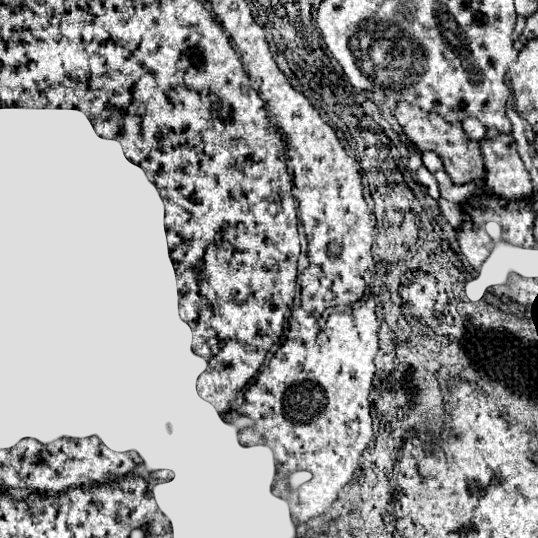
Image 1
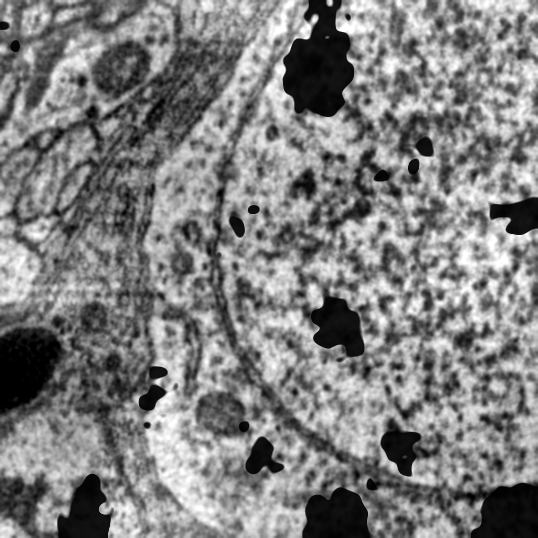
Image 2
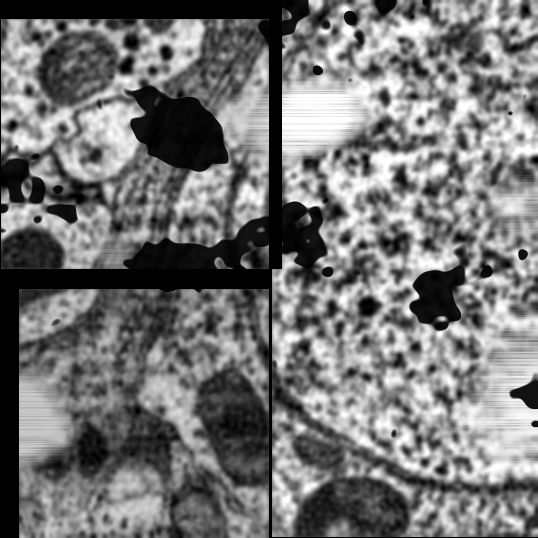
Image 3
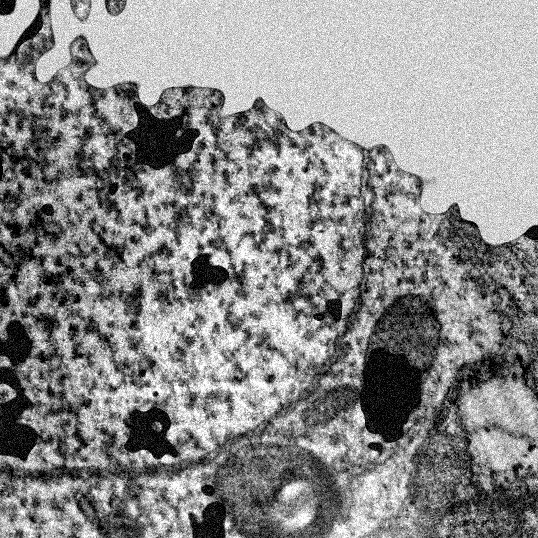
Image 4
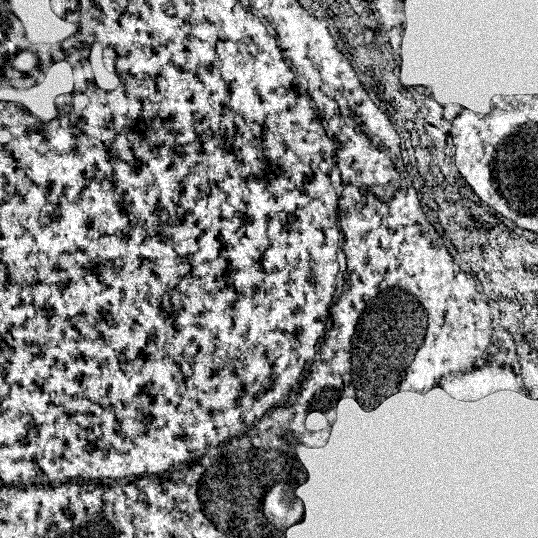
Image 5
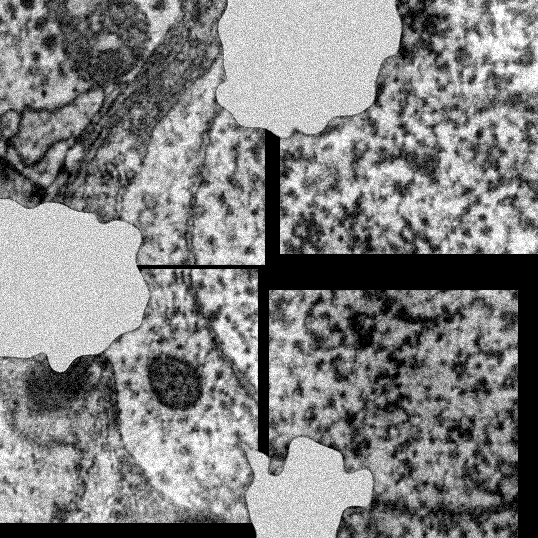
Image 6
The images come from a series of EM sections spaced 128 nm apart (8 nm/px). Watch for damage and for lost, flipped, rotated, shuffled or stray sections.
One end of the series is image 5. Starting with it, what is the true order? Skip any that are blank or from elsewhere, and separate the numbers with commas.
5, 4, 3, 6, 1, 2

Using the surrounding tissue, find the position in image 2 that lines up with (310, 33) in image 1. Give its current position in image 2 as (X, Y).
(198, 42)

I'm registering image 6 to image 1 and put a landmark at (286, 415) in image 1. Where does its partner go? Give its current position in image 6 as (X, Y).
(198, 396)

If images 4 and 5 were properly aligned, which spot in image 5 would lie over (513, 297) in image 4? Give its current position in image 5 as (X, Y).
(490, 294)

